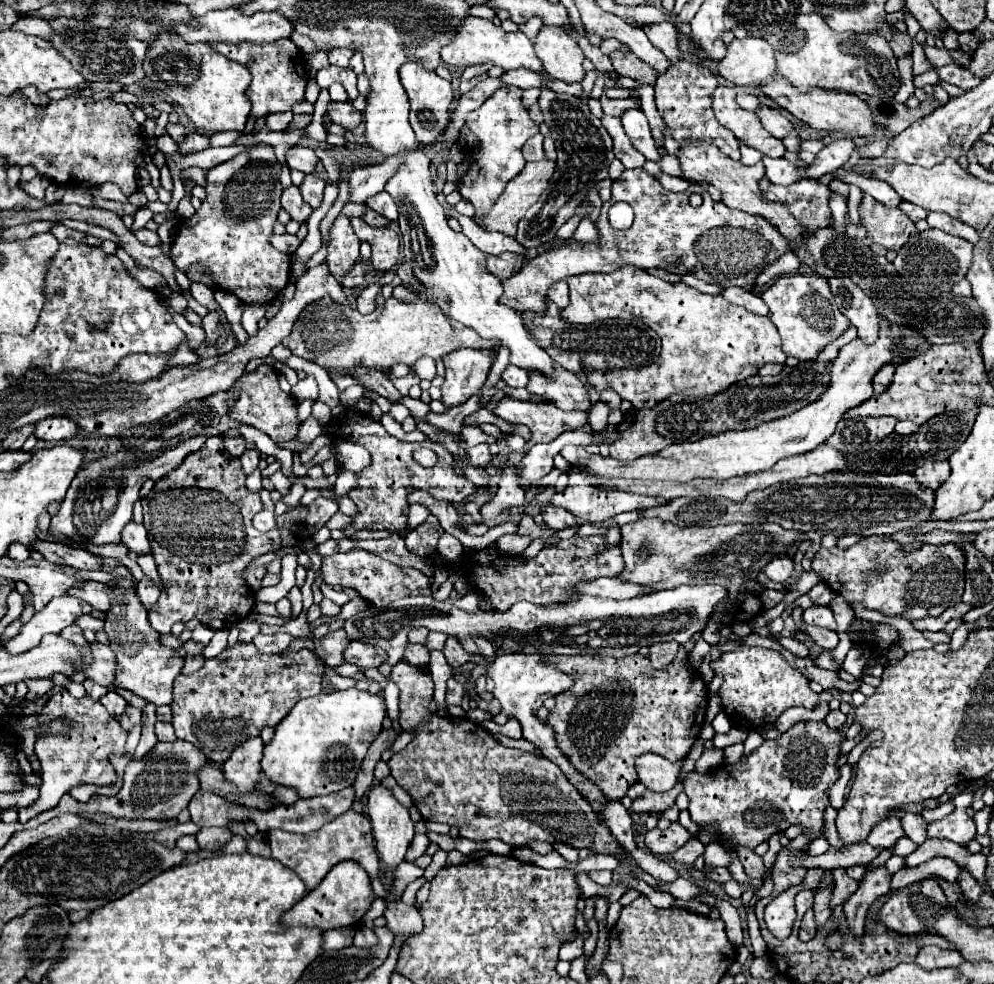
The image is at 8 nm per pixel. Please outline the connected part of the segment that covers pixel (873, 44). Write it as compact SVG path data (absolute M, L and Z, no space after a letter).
M808 13L800 15L790 31L780 31L768 37L776 49L778 73L786 77L800 91L814 87L836 89L846 93L868 93L868 95L896 95L900 87L900 73L896 57L886 37L880 33L838 33L822 21L822 17Z

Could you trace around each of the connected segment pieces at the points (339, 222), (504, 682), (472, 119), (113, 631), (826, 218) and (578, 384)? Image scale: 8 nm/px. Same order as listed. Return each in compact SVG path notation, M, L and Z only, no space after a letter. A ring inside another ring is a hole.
M338 215L330 227L326 237L326 265L334 277L342 277L360 255L360 239L352 231L350 219L346 215Z
M498 653L496 657L494 657L494 661L492 663L488 663L488 667L486 667L486 675L494 681L494 691L492 691L492 695L494 695L494 699L498 699L500 701L500 707L502 707L502 715L514 715L518 721L520 721L520 725L522 725L522 735L524 735L524 739L528 739L530 743L534 743L536 747L540 747L542 749L542 753L544 753L544 757L548 757L550 761L554 761L554 763L558 763L558 767L564 771L564 775L568 777L568 781L580 791L580 795L584 795L588 801L590 801L590 805L592 805L592 809L596 811L596 813L600 813L600 805L604 803L604 801L608 801L586 777L582 777L570 763L568 763L568 759L560 753L560 749L556 747L556 741L554 741L554 731L552 731L552 727L548 727L546 723L542 723L542 721L538 721L536 719L536 715L532 713L532 711L538 711L540 709L540 705L544 703L544 699L548 699L550 697L554 697L554 695L558 695L558 693L562 693L562 691L566 691L566 689L570 689L572 687L572 677L570 675L566 675L566 673L562 673L562 671L558 671L558 669L554 669L554 667L548 667L548 665L542 665L540 663L540 653L532 653L532 655L526 655L526 653Z
M508 85L504 89L498 89L480 109L472 111L466 117L466 125L476 135L476 145L464 153L468 171L454 185L456 191L474 205L478 217L490 209L490 205L504 191L506 183L524 169L526 159L522 155L522 147L530 137L538 133L538 125L528 117L528 111L520 103L520 97L522 89Z
M116 589L124 595L124 605L114 603L114 607L106 613L106 627L104 631L110 637L110 647L116 653L118 659L118 671L116 671L116 687L124 687L138 697L146 699L154 705L170 705L172 701L172 683L180 675L182 669L182 657L160 643L160 633L152 629L148 621L148 613L138 601L138 595L134 591Z
M802 179L790 185L770 185L768 191L764 191L762 195L766 195L768 201L776 201L790 209L798 225L804 227L802 241L806 241L810 233L830 225L828 185L822 185L812 179Z
M558 365L552 379L542 377L540 373L530 373L530 385L526 389L538 397L556 403L560 409L588 411L592 407L588 385L582 383L574 373L568 373Z

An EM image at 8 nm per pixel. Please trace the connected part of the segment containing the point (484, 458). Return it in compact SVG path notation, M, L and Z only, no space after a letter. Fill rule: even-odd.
M486 443L468 449L468 461L470 461L470 465L474 465L474 467L486 467L486 465L490 463L490 459L492 459L492 455L490 455Z

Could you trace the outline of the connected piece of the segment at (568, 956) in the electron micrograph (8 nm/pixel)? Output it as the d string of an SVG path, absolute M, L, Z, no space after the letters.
M577 933L576 939L566 943L562 949L560 949L560 959L562 961L574 961L576 957L582 955L582 943L584 943L584 937L582 934Z

